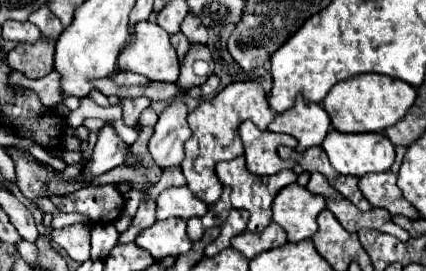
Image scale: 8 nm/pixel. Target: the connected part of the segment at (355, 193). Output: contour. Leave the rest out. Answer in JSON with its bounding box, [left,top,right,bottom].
[335,175,363,205]

